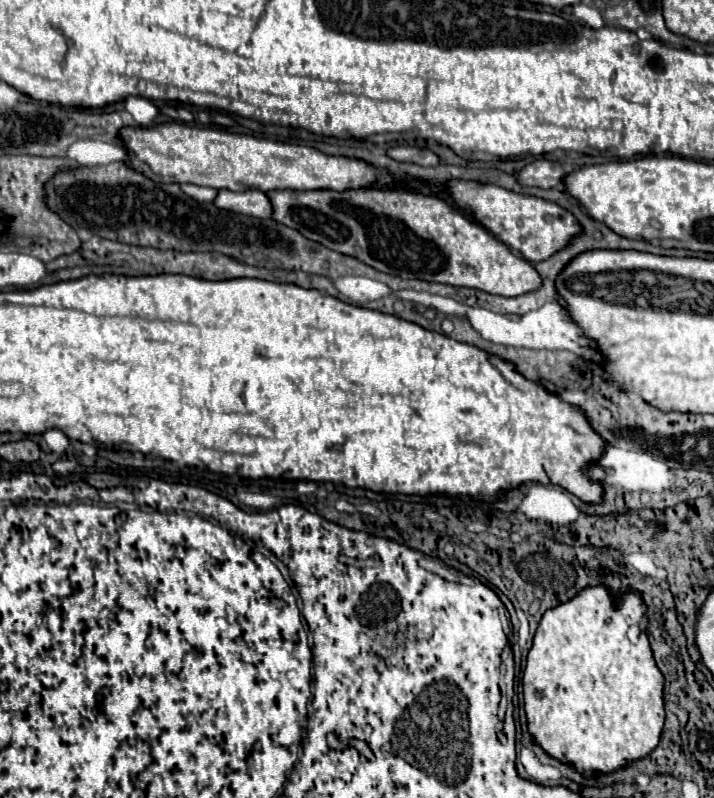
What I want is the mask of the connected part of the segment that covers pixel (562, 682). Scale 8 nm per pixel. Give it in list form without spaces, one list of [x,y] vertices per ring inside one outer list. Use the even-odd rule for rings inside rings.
[[[598,584],[598,586],[588,586],[584,590],[580,590],[574,598],[570,598],[568,602],[564,604],[558,604],[556,608],[550,608],[544,612],[540,624],[538,624],[538,630],[534,634],[534,644],[528,652],[528,664],[526,664],[526,670],[524,670],[524,678],[522,678],[522,688],[524,688],[524,708],[526,708],[526,716],[528,716],[528,730],[530,734],[534,736],[534,740],[554,758],[558,760],[564,760],[568,764],[574,764],[576,770],[584,776],[596,776],[596,774],[608,774],[608,772],[614,772],[622,766],[626,766],[630,760],[636,760],[636,758],[644,758],[648,756],[656,746],[658,746],[658,740],[660,740],[660,732],[662,732],[662,726],[664,726],[664,676],[660,672],[660,668],[656,666],[654,662],[654,656],[652,656],[652,650],[650,650],[650,642],[648,642],[648,632],[646,632],[646,626],[648,626],[648,618],[644,614],[644,606],[642,606],[642,594],[638,590],[626,590],[626,592],[620,592],[618,596],[614,596],[604,584]],[[630,624],[640,624],[642,628],[642,634],[640,634],[640,642],[632,644],[628,642],[628,628]]]

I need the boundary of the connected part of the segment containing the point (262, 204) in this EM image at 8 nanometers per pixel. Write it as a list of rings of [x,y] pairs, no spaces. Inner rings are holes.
[[[218,190],[214,202],[216,208],[254,216],[254,218],[270,218],[272,206],[268,204],[268,198],[260,190],[244,190],[244,192],[232,192],[232,190]]]

